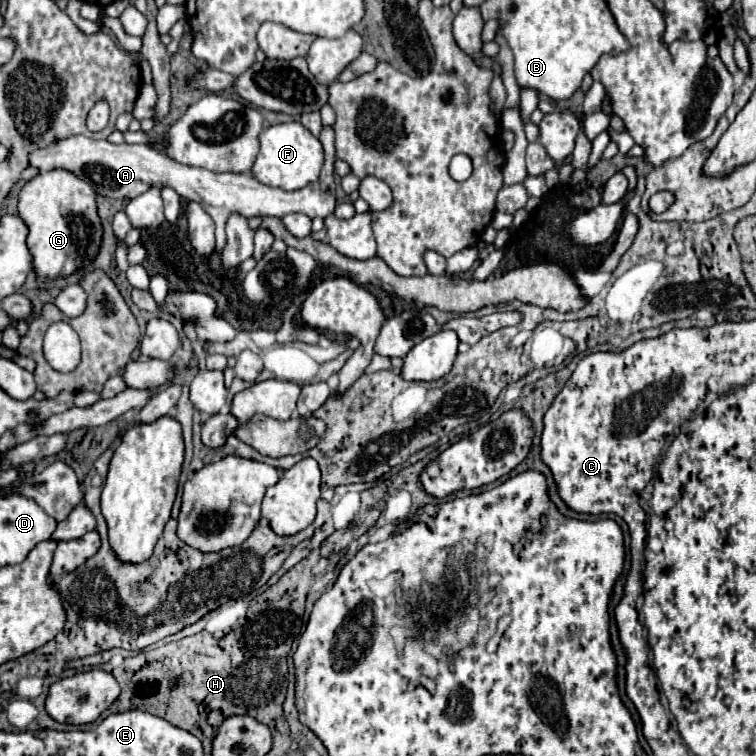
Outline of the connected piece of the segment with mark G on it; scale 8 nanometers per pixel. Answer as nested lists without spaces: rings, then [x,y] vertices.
[[[54,168],[28,180],[18,196],[18,214],[30,230],[28,248],[40,276],[68,276],[90,264],[98,254],[102,226],[96,214],[94,190],[70,170]]]

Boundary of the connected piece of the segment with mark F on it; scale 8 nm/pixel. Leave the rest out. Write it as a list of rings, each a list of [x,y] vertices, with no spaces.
[[[286,122],[262,130],[260,152],[256,156],[252,172],[256,180],[266,186],[278,186],[282,190],[298,190],[318,180],[322,164],[324,164],[324,148],[320,140],[300,122]]]

